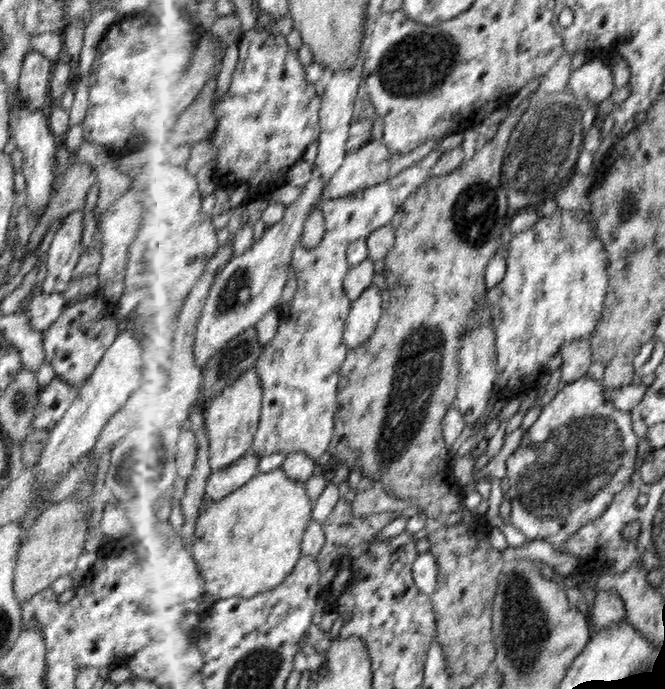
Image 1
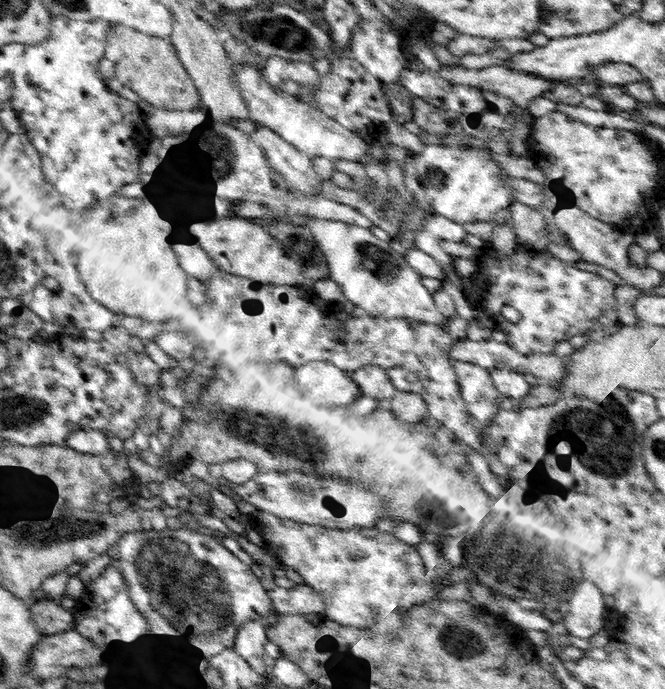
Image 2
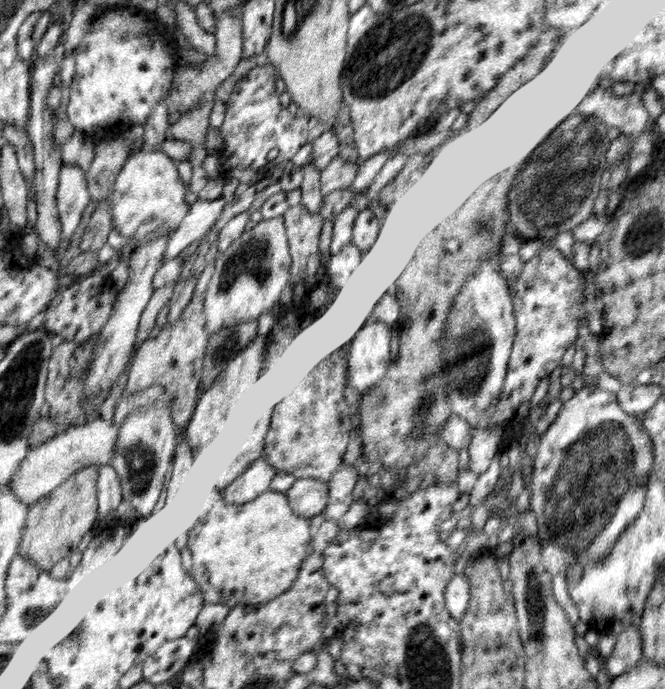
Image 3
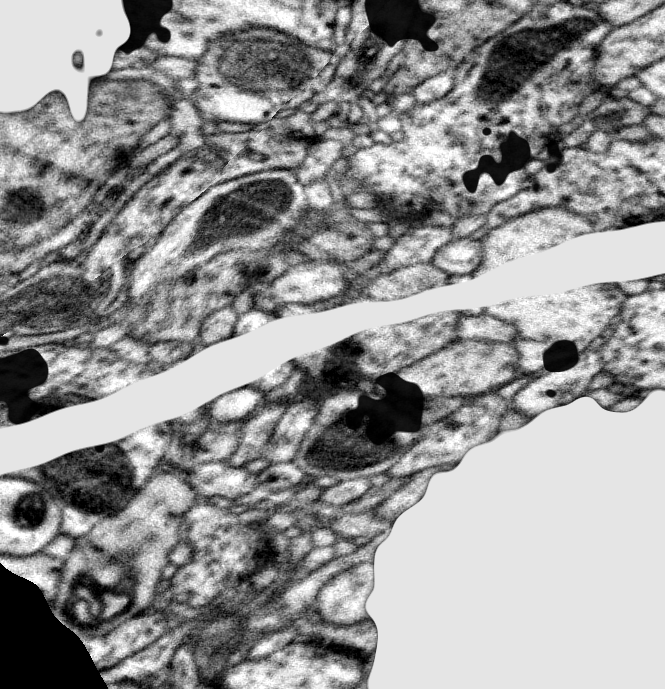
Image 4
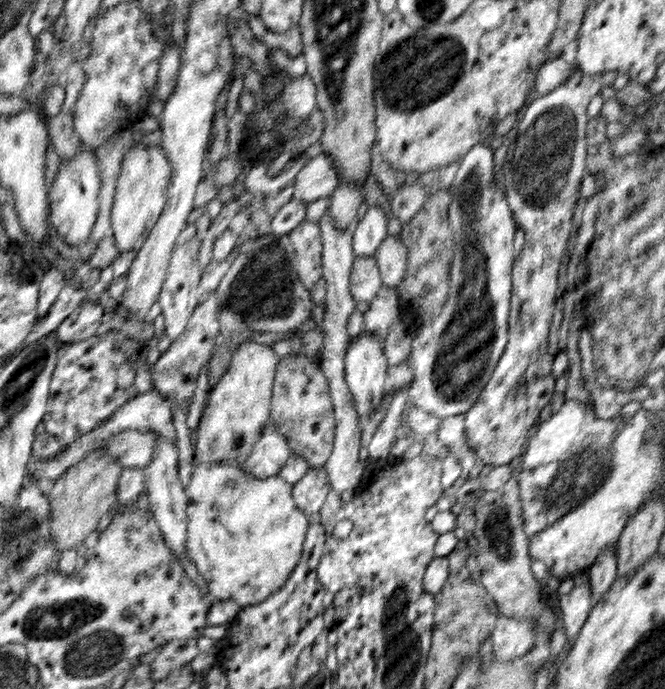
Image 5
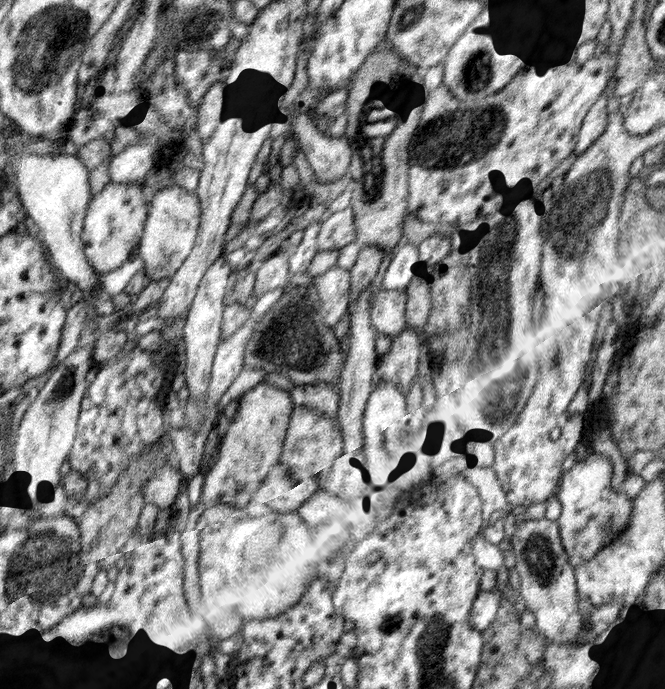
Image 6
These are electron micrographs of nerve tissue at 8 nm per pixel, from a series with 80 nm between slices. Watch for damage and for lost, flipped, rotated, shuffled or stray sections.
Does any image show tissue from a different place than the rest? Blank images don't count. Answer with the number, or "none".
none

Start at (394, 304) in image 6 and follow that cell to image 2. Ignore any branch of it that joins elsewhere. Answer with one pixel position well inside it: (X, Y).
(370, 380)

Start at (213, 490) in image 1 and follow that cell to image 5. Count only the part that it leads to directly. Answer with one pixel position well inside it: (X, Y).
(272, 453)

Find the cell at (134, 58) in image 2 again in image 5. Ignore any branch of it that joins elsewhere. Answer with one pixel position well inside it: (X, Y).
(80, 499)

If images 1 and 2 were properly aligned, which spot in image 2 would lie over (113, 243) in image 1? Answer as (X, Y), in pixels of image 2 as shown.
(442, 136)

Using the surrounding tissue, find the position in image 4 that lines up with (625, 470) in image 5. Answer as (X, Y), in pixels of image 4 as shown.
(225, 29)

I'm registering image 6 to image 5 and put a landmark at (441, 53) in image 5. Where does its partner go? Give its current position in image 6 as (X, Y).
(486, 119)

